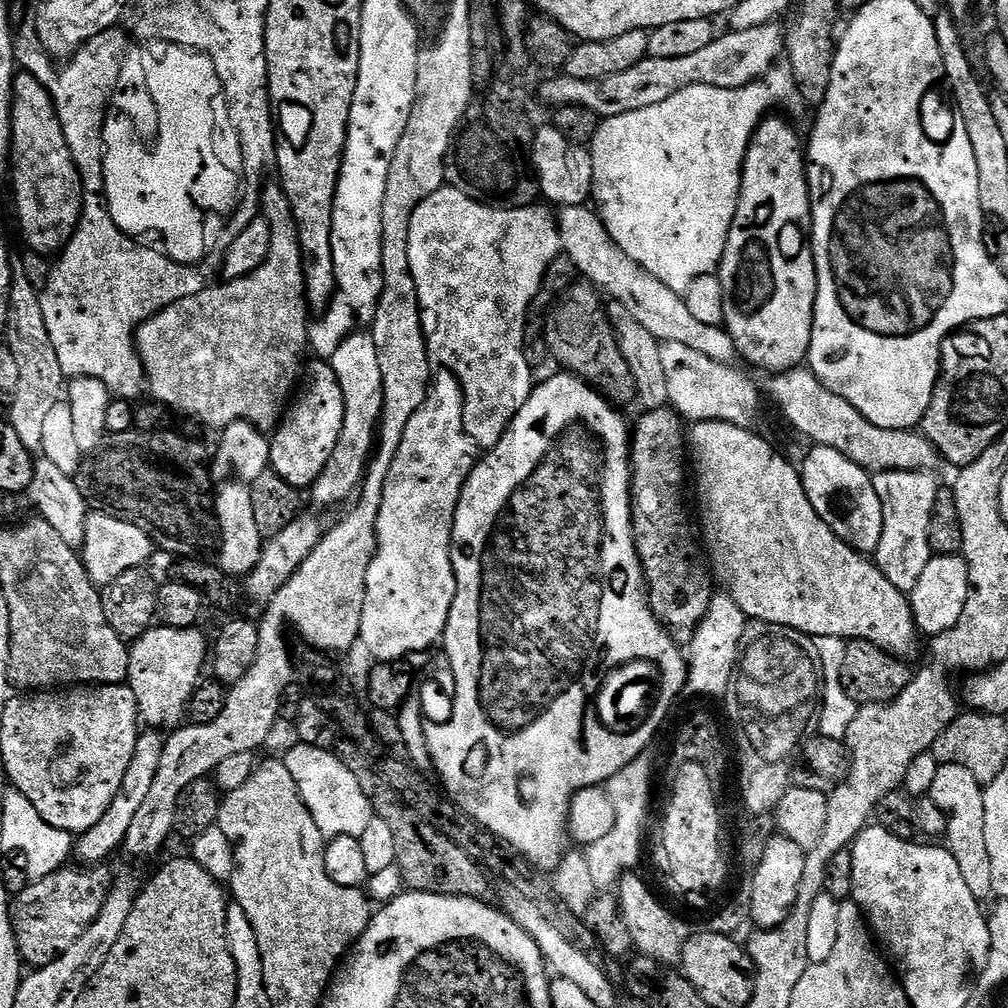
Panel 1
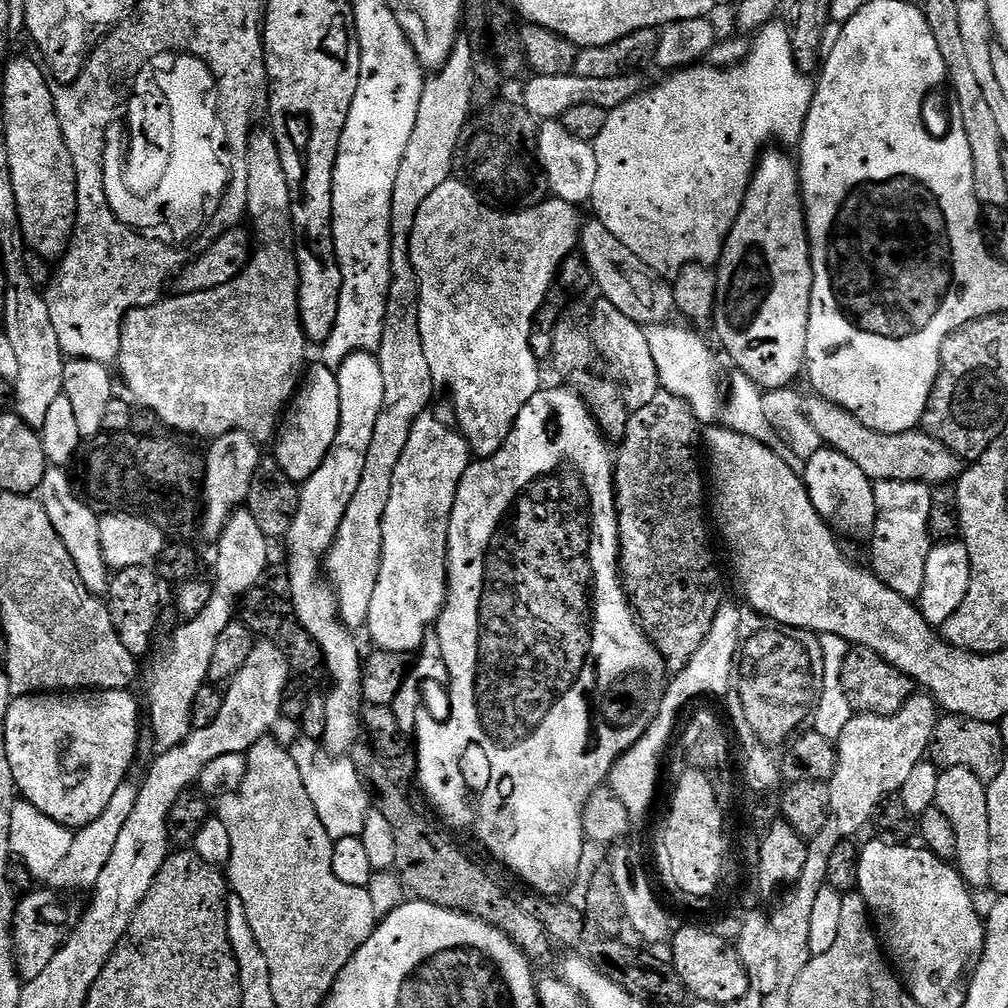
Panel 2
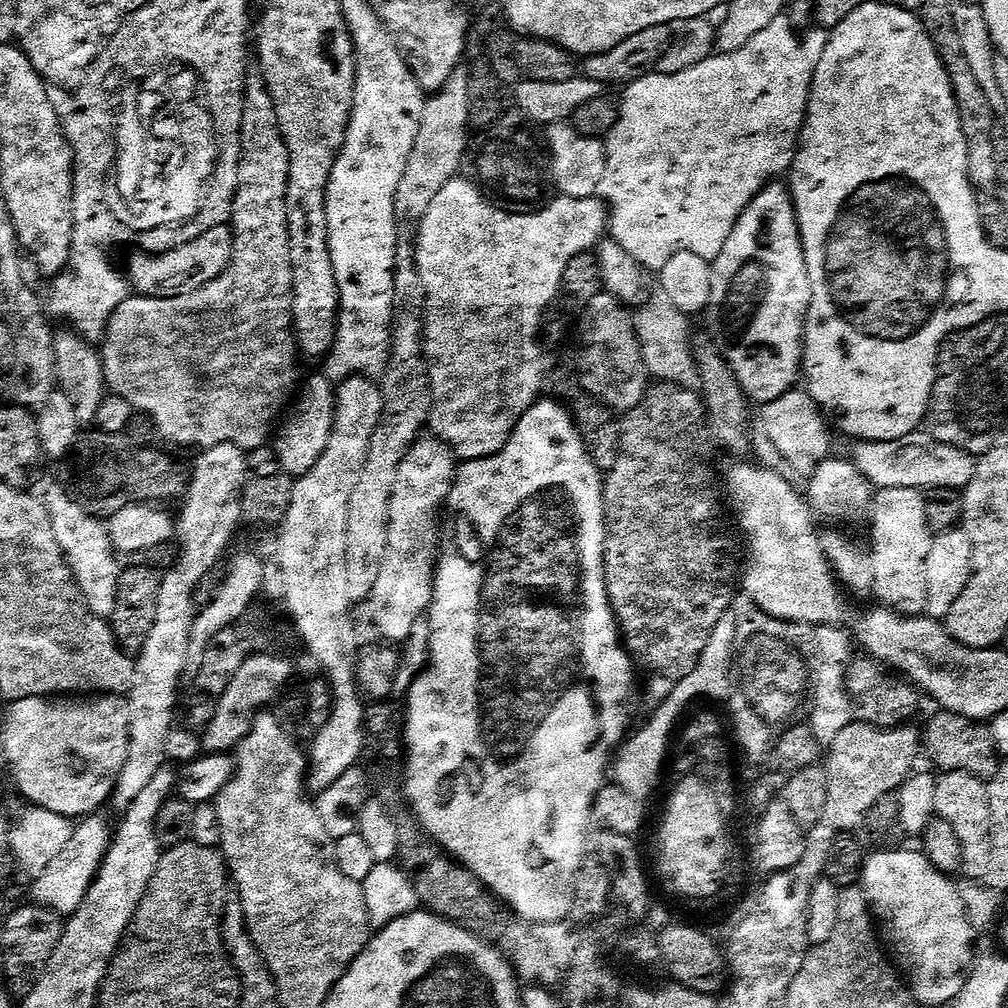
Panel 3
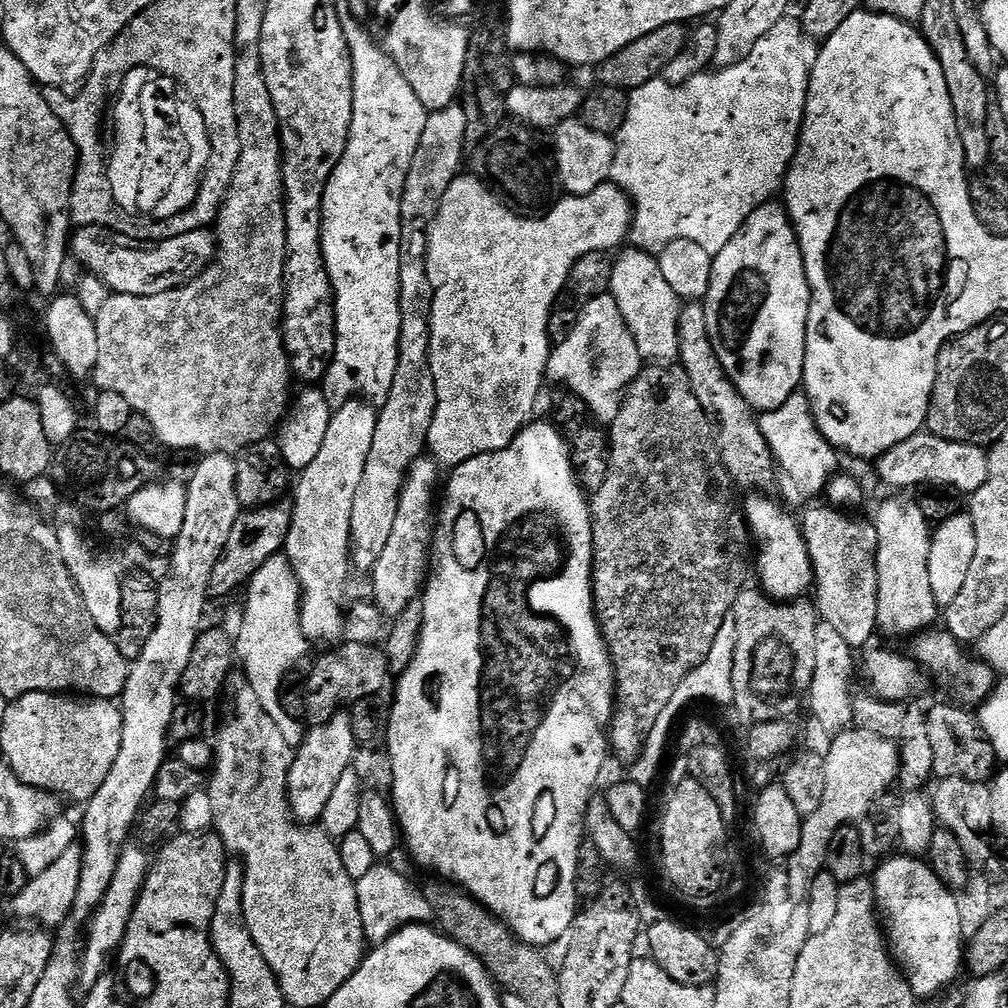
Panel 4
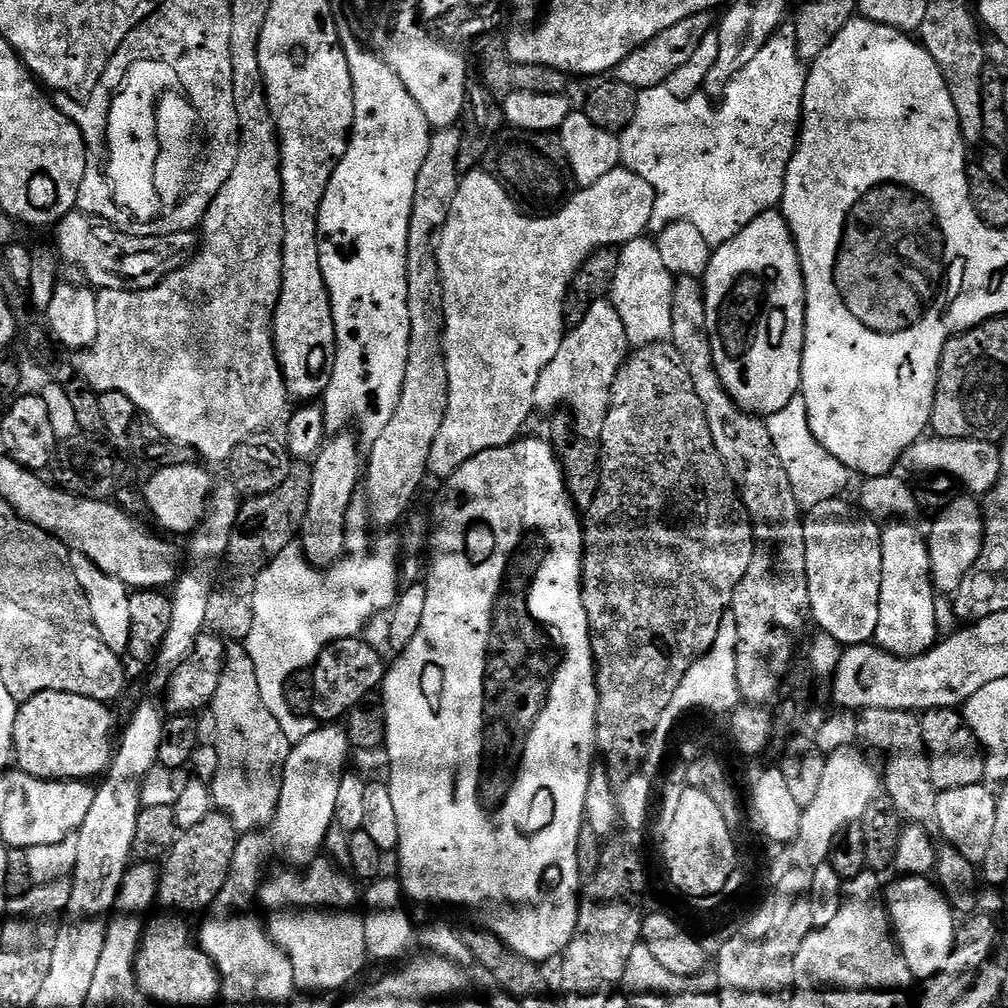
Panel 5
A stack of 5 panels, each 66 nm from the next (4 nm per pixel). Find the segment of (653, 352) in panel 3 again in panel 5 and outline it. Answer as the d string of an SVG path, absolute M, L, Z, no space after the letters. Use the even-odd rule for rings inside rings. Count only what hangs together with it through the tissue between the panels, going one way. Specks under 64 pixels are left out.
M655 239L631 240L619 249L619 253L618 274L614 274L610 299L614 310L618 310L618 318L622 318L622 326L626 326L629 345L638 349L670 341L676 280L672 272L666 270Z

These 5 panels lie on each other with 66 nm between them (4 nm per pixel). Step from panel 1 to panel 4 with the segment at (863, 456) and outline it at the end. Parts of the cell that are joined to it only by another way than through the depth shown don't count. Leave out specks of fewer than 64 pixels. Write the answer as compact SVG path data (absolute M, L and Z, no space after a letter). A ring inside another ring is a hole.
M921 430L906 442L891 448L875 461L876 472L892 488L916 488L935 486L937 488L956 488L961 494L976 492L986 482L990 474L988 452L979 444L950 442Z

